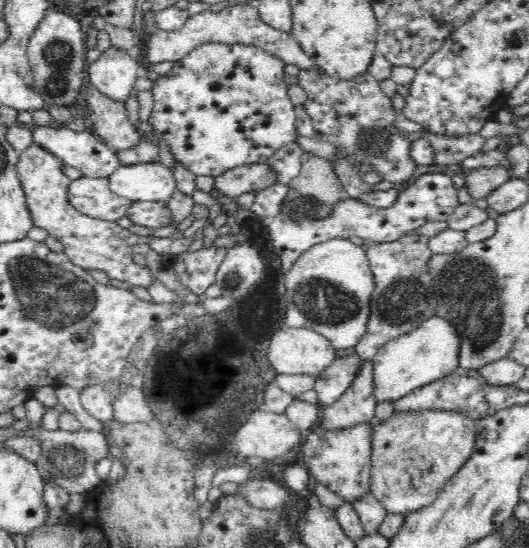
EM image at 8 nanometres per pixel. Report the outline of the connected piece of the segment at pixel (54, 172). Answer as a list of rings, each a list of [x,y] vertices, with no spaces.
[[[32,142],[32,145],[28,147],[19,157],[19,161],[17,164],[17,173],[19,174],[19,179],[23,188],[23,191],[25,192],[26,202],[28,210],[30,211],[30,218],[32,218],[32,224],[36,226],[39,230],[39,232],[42,232],[43,234],[49,235],[50,237],[55,237],[58,239],[58,241],[61,241],[64,245],[64,253],[68,257],[68,260],[70,262],[74,263],[74,265],[79,266],[80,268],[84,269],[85,271],[90,272],[90,270],[98,270],[102,272],[106,272],[108,274],[109,278],[120,280],[120,281],[129,281],[134,286],[138,287],[145,287],[147,288],[154,278],[152,278],[152,272],[150,272],[149,267],[140,267],[136,264],[134,264],[133,258],[132,258],[132,245],[136,245],[136,243],[148,243],[148,245],[156,251],[156,253],[159,253],[161,255],[167,254],[167,253],[178,253],[184,252],[188,249],[189,245],[194,241],[195,236],[193,240],[190,240],[188,238],[182,237],[181,239],[171,239],[168,237],[155,237],[155,236],[142,236],[132,233],[132,231],[129,231],[127,228],[122,228],[120,225],[116,224],[116,222],[106,222],[106,221],[98,221],[97,219],[94,219],[92,217],[88,217],[86,215],[83,215],[81,212],[78,212],[71,204],[68,198],[68,191],[69,186],[72,184],[72,181],[63,173],[63,162],[56,156],[54,156],[50,151],[47,151],[42,145],[40,145],[40,142]]]

